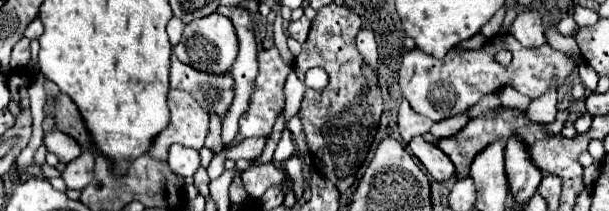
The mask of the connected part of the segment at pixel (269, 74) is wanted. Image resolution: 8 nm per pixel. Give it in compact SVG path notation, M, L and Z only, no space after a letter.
M259 49L257 51L257 63L259 63L259 73L257 73L257 79L255 79L251 101L249 101L247 111L239 119L239 135L241 137L267 137L267 135L271 135L271 129L273 129L277 117L283 113L283 107L285 107L283 85L285 85L287 73L291 69L283 63L279 49Z

